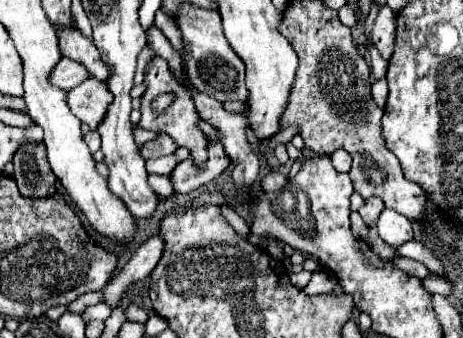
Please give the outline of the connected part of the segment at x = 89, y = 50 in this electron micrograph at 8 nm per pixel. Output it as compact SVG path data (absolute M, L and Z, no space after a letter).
M69 29L69 33L63 33L63 35L57 33L57 37L59 37L59 47L61 47L63 57L77 59L83 65L87 65L89 73L95 79L101 79L101 81L109 79L109 75L111 75L109 67L101 61L97 47L89 39L85 39L77 29Z

